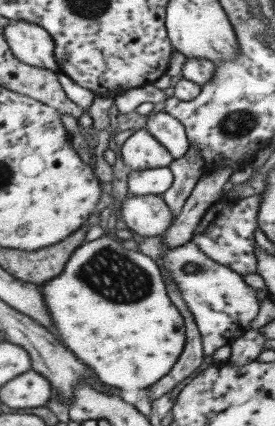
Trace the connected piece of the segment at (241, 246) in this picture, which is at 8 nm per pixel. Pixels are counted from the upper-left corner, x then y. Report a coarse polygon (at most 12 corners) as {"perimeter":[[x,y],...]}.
{"perimeter":[[259,194],[220,198],[190,241],[239,276],[256,274]]}

